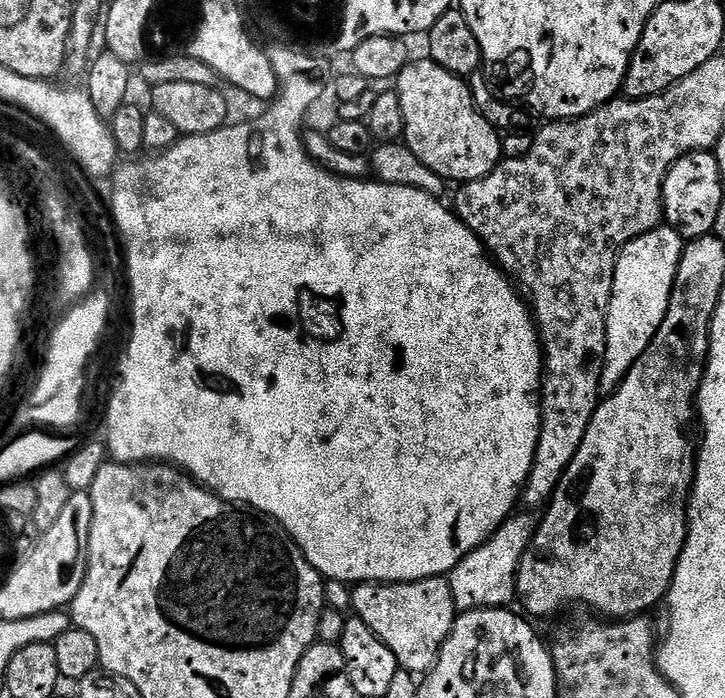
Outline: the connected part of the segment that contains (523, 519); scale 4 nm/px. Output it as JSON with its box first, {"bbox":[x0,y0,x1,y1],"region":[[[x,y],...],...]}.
{"bbox":[446,514,534,609],"region":[[[513,514],[469,556],[462,558],[462,562],[458,562],[446,576],[457,609],[503,608],[511,605],[511,600],[516,596],[516,572],[520,568],[520,559],[524,557],[533,535],[534,520],[532,524],[530,517]]]}

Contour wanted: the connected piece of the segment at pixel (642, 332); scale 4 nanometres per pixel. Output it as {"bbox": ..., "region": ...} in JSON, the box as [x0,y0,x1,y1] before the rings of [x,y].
{"bbox":[600,226,685,393],"region":[[[657,226],[646,234],[634,238],[620,249],[614,266],[608,314],[604,317],[604,369],[600,374],[601,393],[615,392],[624,381],[624,376],[634,366],[634,362],[638,362],[638,358],[648,349],[650,342],[656,339],[658,330],[666,318],[674,278],[684,253],[685,243],[685,237],[679,232],[667,226]]]}

